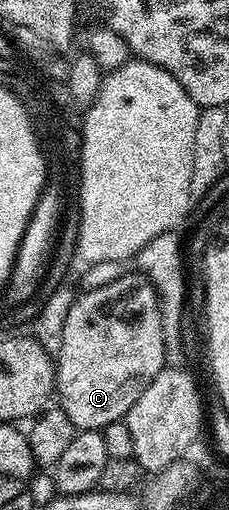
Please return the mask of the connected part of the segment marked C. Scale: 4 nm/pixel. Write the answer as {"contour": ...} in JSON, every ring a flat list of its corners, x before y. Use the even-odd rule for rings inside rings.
{"contour":[[123,273,115,281,94,291,78,294,63,324,62,348,55,356,55,395,61,410,67,413,74,428,101,431,108,423,124,420,135,405,139,393,164,371,163,325,157,288,140,273]]}

